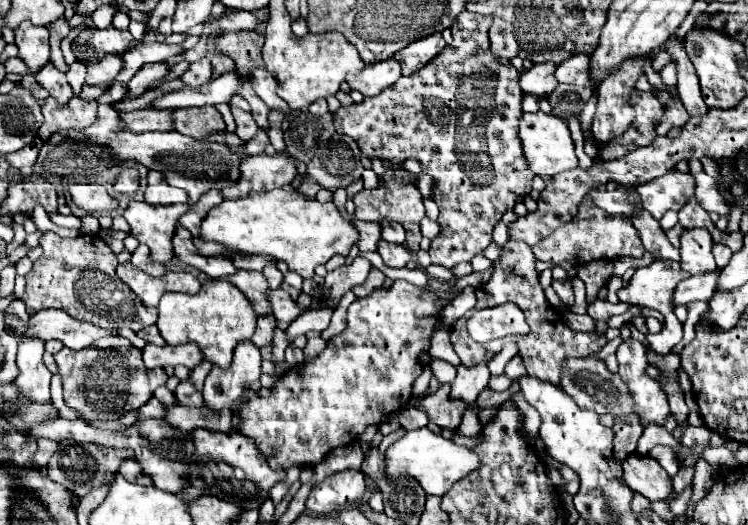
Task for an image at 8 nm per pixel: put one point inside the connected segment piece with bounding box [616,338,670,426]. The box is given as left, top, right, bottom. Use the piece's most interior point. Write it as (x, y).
(651, 401)

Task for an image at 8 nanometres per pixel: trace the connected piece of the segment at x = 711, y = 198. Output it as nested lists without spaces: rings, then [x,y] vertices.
[[[690,160],[690,174],[696,178],[696,198],[700,206],[708,212],[716,212],[720,216],[728,216],[728,204],[724,204],[724,198],[718,192],[716,182],[704,172],[700,160]]]

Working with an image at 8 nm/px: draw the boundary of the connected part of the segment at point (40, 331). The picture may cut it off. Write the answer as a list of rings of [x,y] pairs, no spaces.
[[[42,310],[30,316],[30,320],[20,320],[14,314],[4,314],[6,328],[20,336],[20,338],[38,338],[38,340],[62,340],[72,350],[82,350],[90,344],[94,344],[102,336],[118,334],[116,330],[102,330],[92,324],[84,324],[80,320],[74,320],[64,310]]]

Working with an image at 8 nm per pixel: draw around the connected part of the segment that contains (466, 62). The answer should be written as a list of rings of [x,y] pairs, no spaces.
[[[460,12],[452,26],[452,44],[448,44],[434,60],[410,76],[402,76],[378,96],[364,98],[364,102],[340,108],[334,114],[336,130],[354,138],[364,156],[390,160],[392,164],[416,158],[422,172],[436,180],[432,198],[440,208],[440,234],[432,240],[430,256],[432,264],[444,268],[454,268],[460,262],[470,262],[476,254],[482,254],[492,242],[494,224],[508,208],[514,208],[514,204],[532,190],[534,174],[524,164],[520,140],[516,140],[516,120],[522,116],[520,74],[508,60],[492,56],[488,42],[490,26],[492,16]]]

